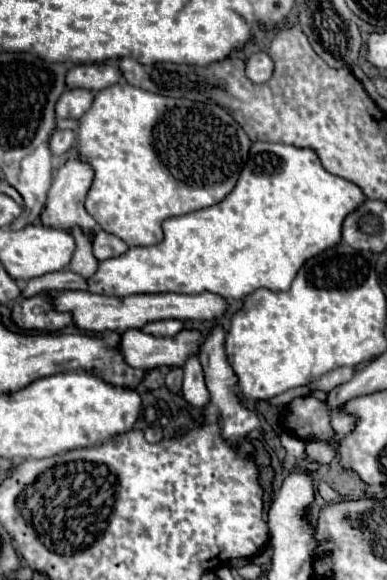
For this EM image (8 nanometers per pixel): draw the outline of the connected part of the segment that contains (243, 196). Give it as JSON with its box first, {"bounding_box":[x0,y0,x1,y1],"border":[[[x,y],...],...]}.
{"bounding_box":[23,142,363,300],"border":[[[255,142],[233,192],[229,192],[215,206],[167,218],[163,242],[155,246],[131,246],[125,254],[99,262],[99,270],[89,280],[70,270],[33,278],[29,280],[23,296],[63,290],[84,290],[103,296],[129,296],[147,292],[211,292],[229,300],[243,298],[257,288],[267,288],[273,292],[287,290],[291,286],[291,280],[295,278],[295,272],[303,266],[305,260],[317,256],[319,252],[323,252],[323,248],[331,248],[331,244],[341,242],[339,228],[343,224],[343,216],[347,216],[347,212],[353,212],[359,200],[363,200],[361,188],[345,178],[329,174],[321,166],[315,152],[311,152],[309,148]]]}

